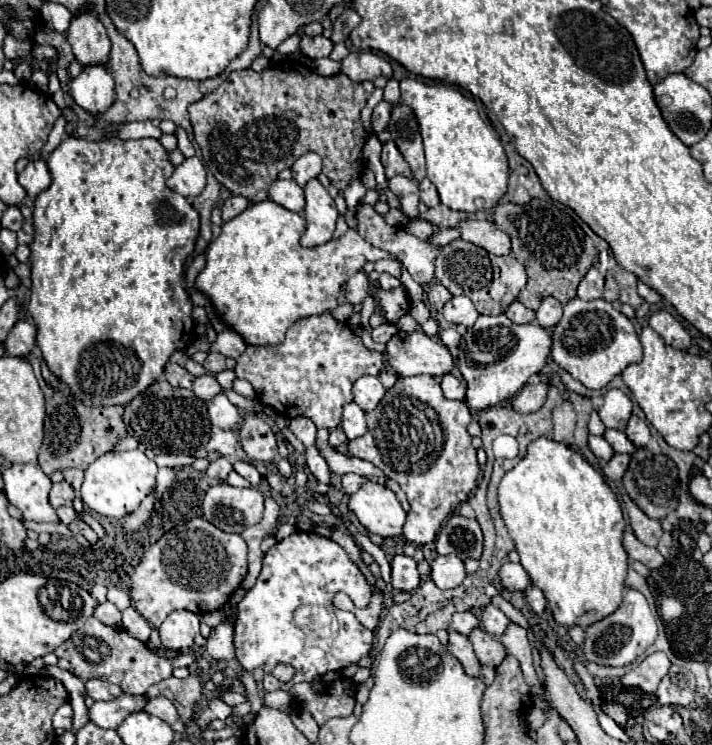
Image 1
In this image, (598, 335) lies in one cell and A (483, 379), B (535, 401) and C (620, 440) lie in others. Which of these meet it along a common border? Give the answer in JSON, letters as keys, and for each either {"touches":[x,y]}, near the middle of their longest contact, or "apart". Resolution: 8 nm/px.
{"A":{"touches":[551,342]},"B":"apart","C":"apart"}

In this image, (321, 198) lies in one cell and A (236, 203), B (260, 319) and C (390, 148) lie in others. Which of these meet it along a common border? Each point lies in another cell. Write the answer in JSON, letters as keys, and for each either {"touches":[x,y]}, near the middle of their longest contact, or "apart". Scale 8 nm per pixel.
{"A":"apart","B":{"touches":[303,232]},"C":"apart"}

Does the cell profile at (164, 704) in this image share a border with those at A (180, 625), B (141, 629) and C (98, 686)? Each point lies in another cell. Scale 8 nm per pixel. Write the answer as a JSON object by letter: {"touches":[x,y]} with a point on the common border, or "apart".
{"A":"apart","B":"apart","C":"apart"}

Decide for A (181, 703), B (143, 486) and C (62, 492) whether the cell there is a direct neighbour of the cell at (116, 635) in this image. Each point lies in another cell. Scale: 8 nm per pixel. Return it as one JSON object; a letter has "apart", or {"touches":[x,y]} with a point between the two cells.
{"A":{"touches":[157,682]},"B":"apart","C":"apart"}

